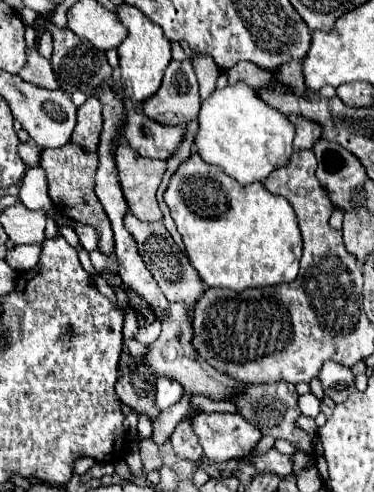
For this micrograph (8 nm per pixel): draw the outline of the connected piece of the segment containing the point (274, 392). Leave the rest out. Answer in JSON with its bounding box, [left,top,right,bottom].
[233,383,315,455]

